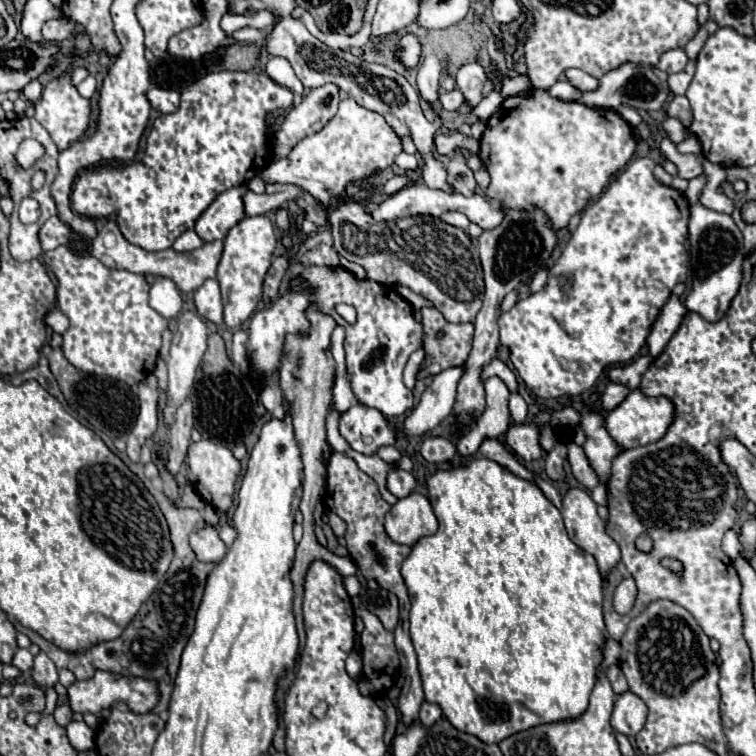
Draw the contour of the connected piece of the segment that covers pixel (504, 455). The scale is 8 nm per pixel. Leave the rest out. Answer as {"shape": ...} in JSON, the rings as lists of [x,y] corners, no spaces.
{"shape":[[[486,437],[486,439],[482,441],[482,445],[480,445],[478,451],[480,451],[480,455],[484,455],[486,459],[496,461],[498,465],[502,465],[506,471],[514,473],[516,477],[534,483],[534,475],[532,475],[532,473],[530,473],[530,471],[516,459],[516,455],[514,455],[512,451],[508,451],[508,449],[504,447],[504,443],[500,443],[498,439],[490,439],[490,437]]]}

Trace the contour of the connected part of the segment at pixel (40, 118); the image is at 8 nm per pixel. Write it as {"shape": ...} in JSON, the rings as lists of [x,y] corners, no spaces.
{"shape":[[[70,73],[60,75],[58,79],[50,81],[44,91],[40,101],[34,105],[36,107],[36,121],[50,133],[52,141],[56,143],[56,147],[60,151],[68,149],[72,141],[80,139],[84,135],[84,131],[88,129],[88,119],[90,119],[90,101],[80,97],[76,87],[70,85]]]}

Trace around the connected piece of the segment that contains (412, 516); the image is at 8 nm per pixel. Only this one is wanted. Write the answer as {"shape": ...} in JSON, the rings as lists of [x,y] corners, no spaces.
{"shape":[[[410,493],[386,513],[386,533],[392,541],[402,545],[414,545],[418,539],[434,535],[438,531],[438,519],[430,501],[420,493]]]}

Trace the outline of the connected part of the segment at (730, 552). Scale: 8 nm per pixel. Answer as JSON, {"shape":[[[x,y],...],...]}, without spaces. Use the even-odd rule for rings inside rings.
{"shape":[[[730,529],[730,531],[724,535],[724,539],[722,539],[722,551],[724,551],[730,559],[734,559],[734,557],[740,555],[740,549],[742,549],[742,545],[740,545],[740,541],[738,541],[738,535]]]}

